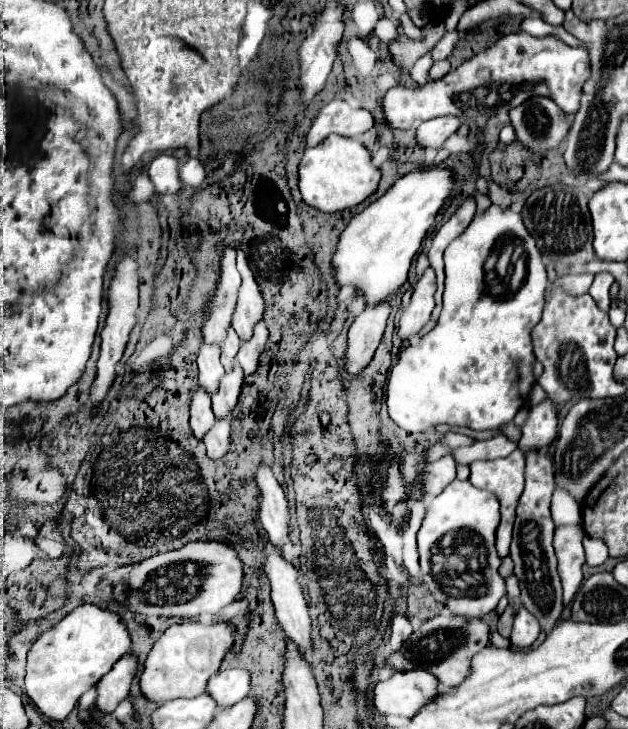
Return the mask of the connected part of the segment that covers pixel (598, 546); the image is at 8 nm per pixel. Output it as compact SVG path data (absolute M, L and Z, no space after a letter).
M585 535L583 547L585 547L585 557L587 557L587 565L589 567L603 565L609 559L609 549L601 539L593 539L593 537Z

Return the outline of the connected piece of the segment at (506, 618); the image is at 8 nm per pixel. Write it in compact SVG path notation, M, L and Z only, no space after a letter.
M509 603L505 609L505 613L499 617L499 623L497 623L497 631L499 631L505 639L509 639L509 635L511 635L514 621L513 614L513 607L511 606L511 603Z

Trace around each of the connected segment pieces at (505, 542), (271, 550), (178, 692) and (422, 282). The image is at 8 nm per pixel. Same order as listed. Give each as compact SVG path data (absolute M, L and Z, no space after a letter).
M515 449L511 455L507 455L503 459L471 463L471 475L469 475L471 485L495 493L499 503L501 503L501 525L497 529L497 551L499 551L499 557L505 557L509 553L511 531L513 531L513 523L515 523L515 509L517 509L519 497L523 493L523 467L525 467L525 455L519 449Z
M267 543L265 547L265 565L263 565L263 573L269 579L269 587L271 587L271 601L275 607L275 617L281 625L281 629L287 633L287 637L291 637L291 641L295 641L299 645L299 649L303 653L307 653L311 649L311 619L307 613L307 601L303 597L303 591L297 583L297 569L293 567L293 563L289 559L283 557L283 553L279 551L279 547L275 547L273 543Z
M227 623L201 625L173 625L153 645L145 659L143 673L139 677L141 693L151 703L165 703L171 699L191 699L205 691L207 679L219 669L221 659L233 645L233 627Z
M431 267L425 269L425 273L419 277L419 281L413 287L411 305L403 311L399 319L399 335L411 337L415 335L431 317L431 311L435 307L433 293L435 293L435 271Z

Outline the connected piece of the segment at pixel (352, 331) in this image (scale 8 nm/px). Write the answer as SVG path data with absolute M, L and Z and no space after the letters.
M387 303L365 307L361 315L353 321L347 335L347 351L343 355L343 367L345 371L355 377L359 375L371 361L381 335L385 331L385 321L391 313L391 307Z

